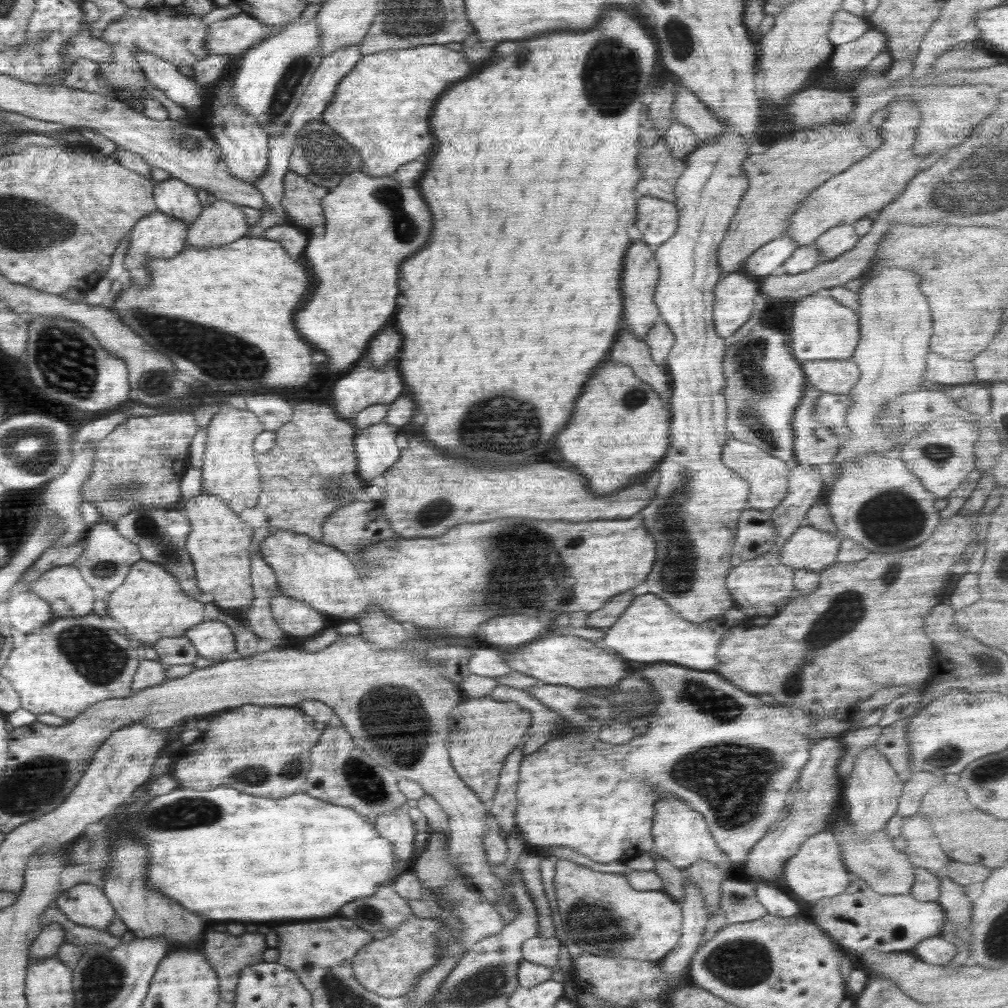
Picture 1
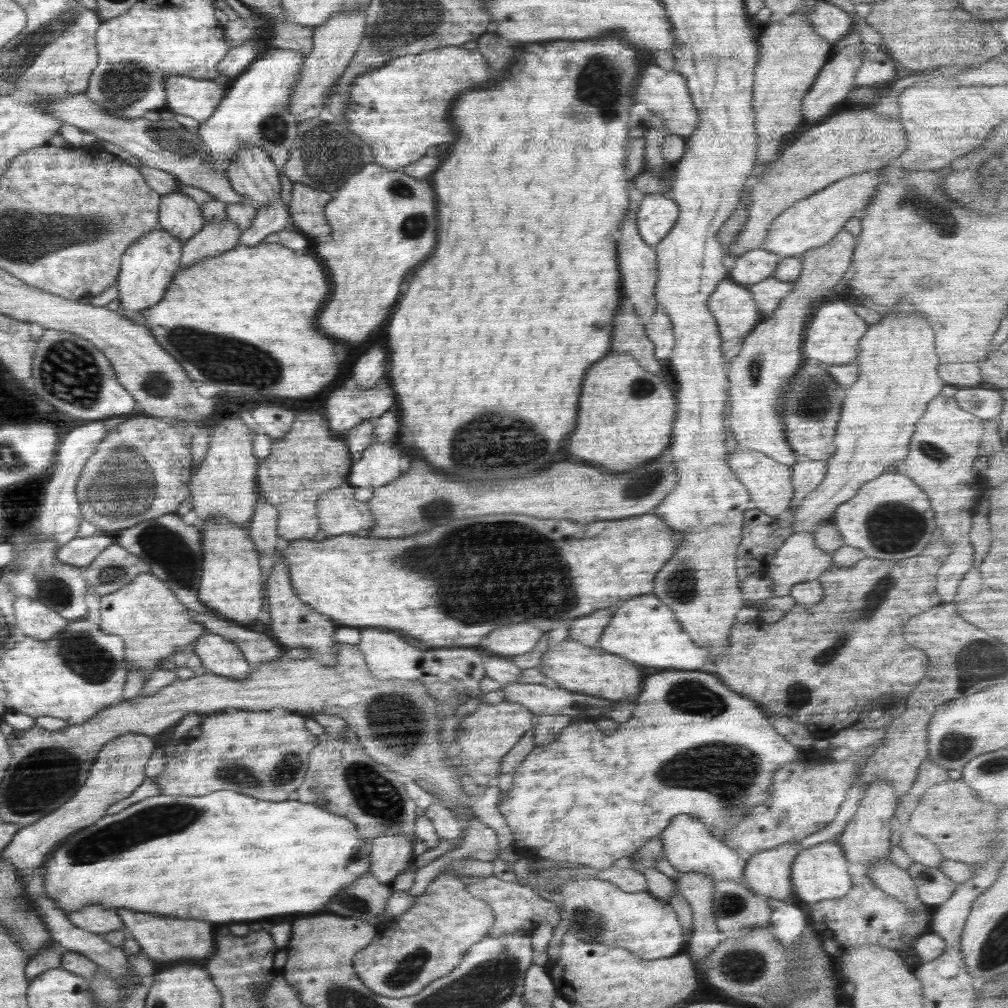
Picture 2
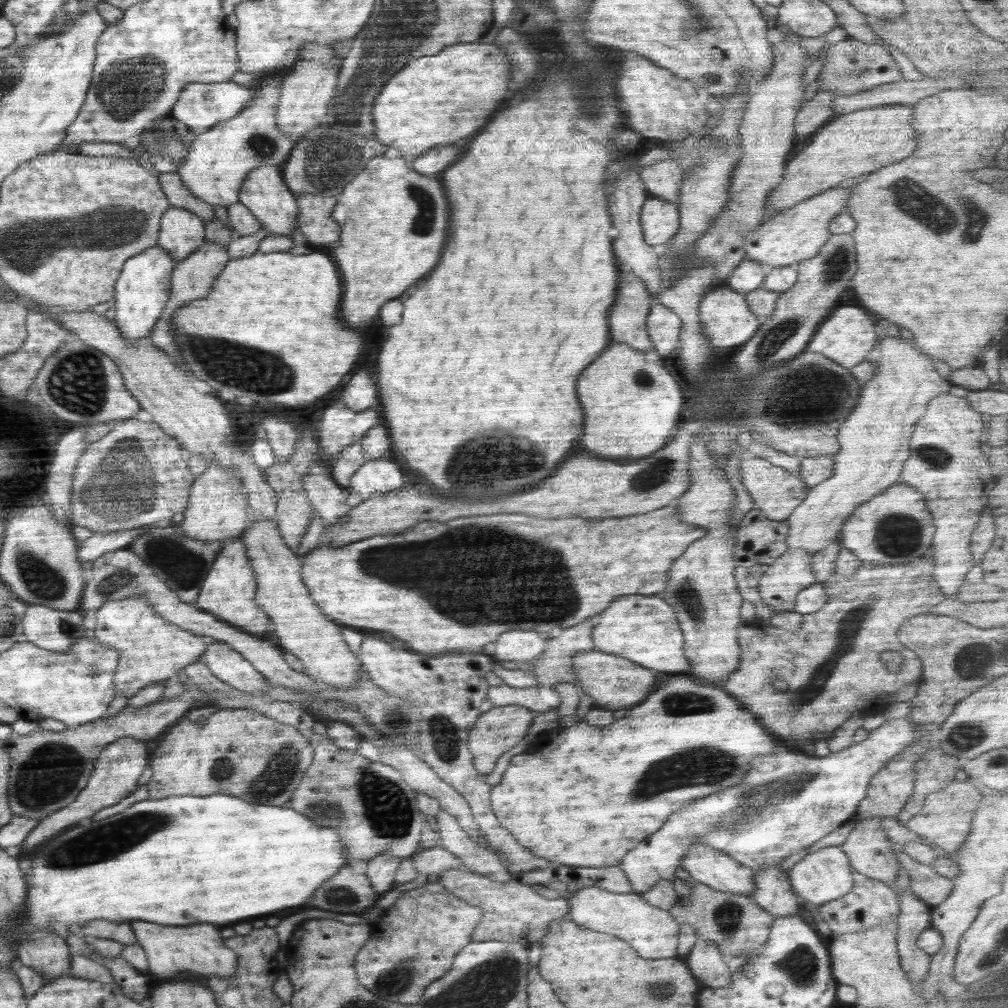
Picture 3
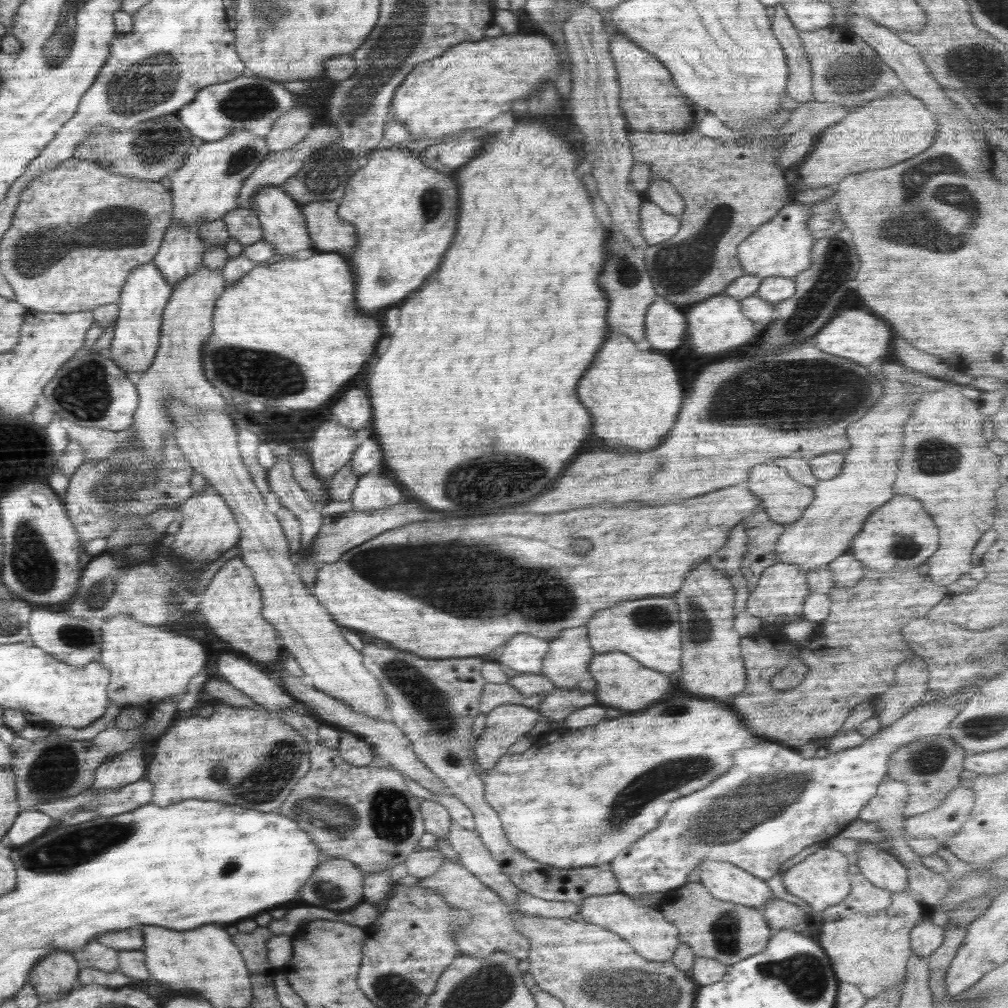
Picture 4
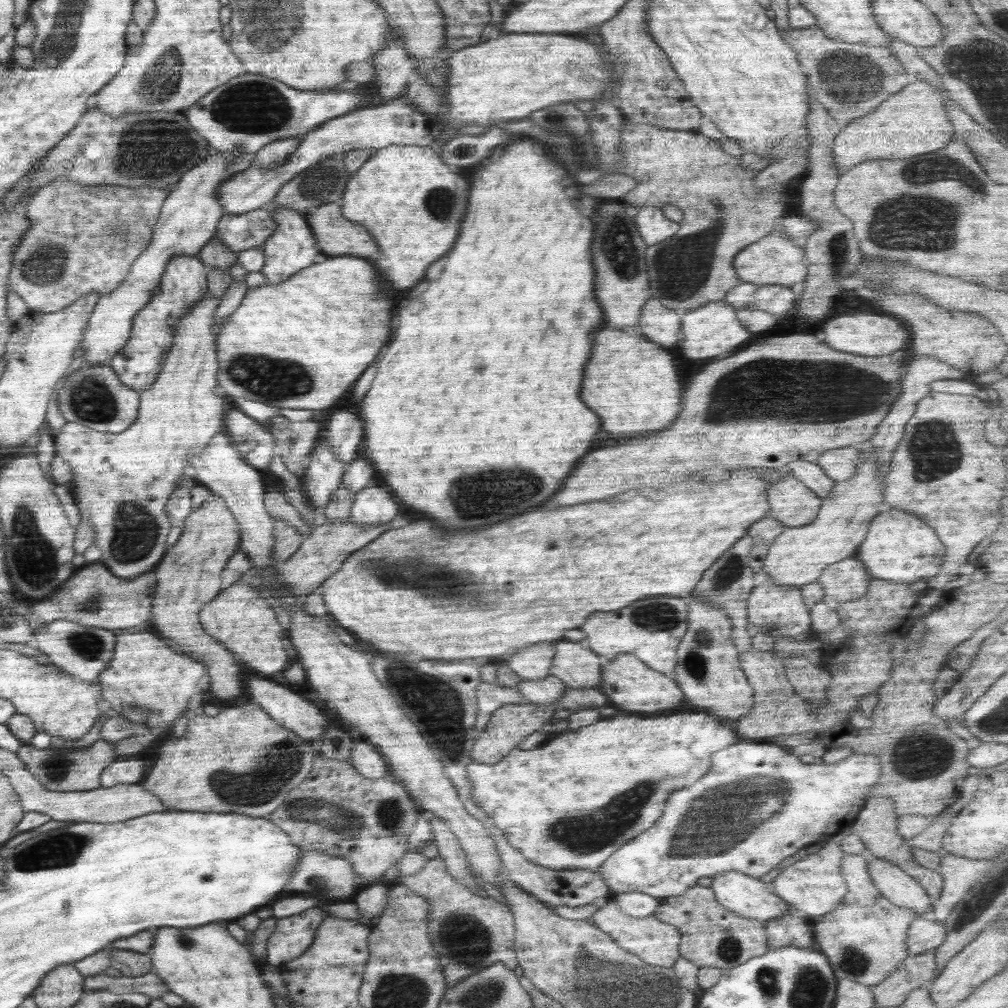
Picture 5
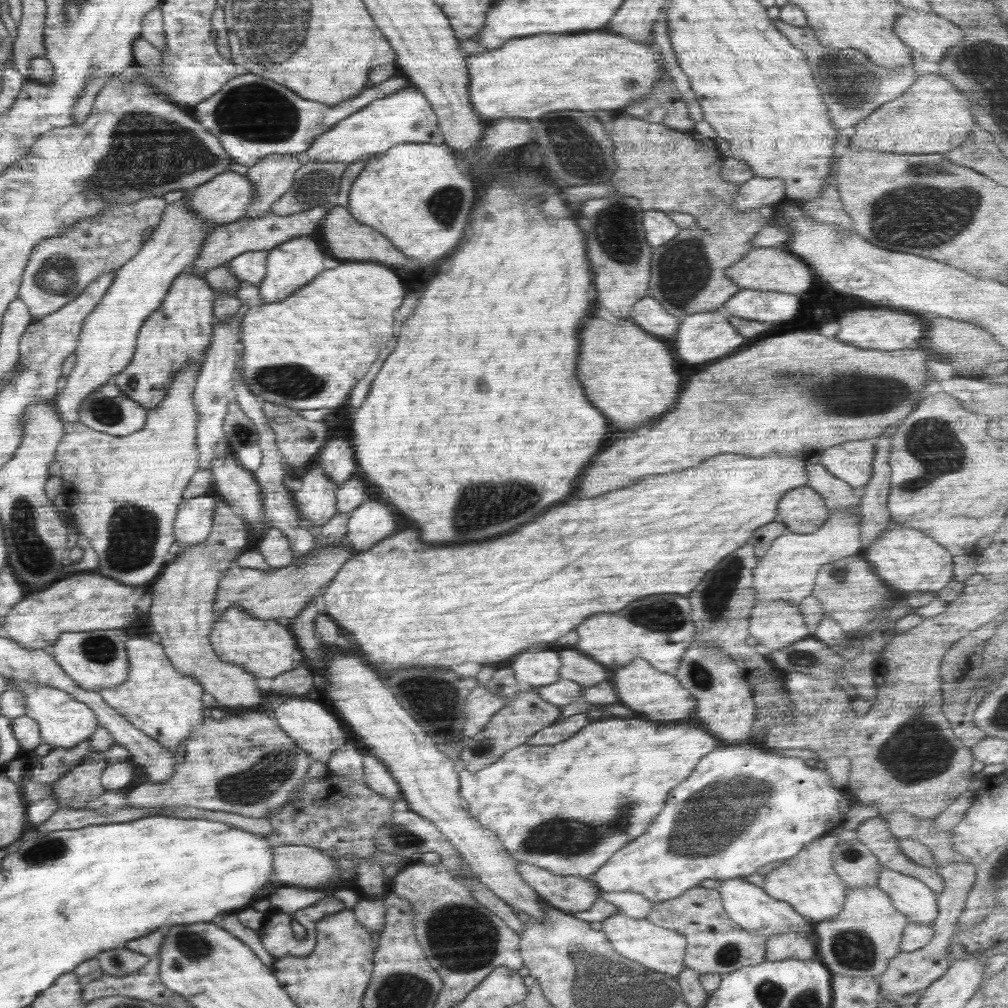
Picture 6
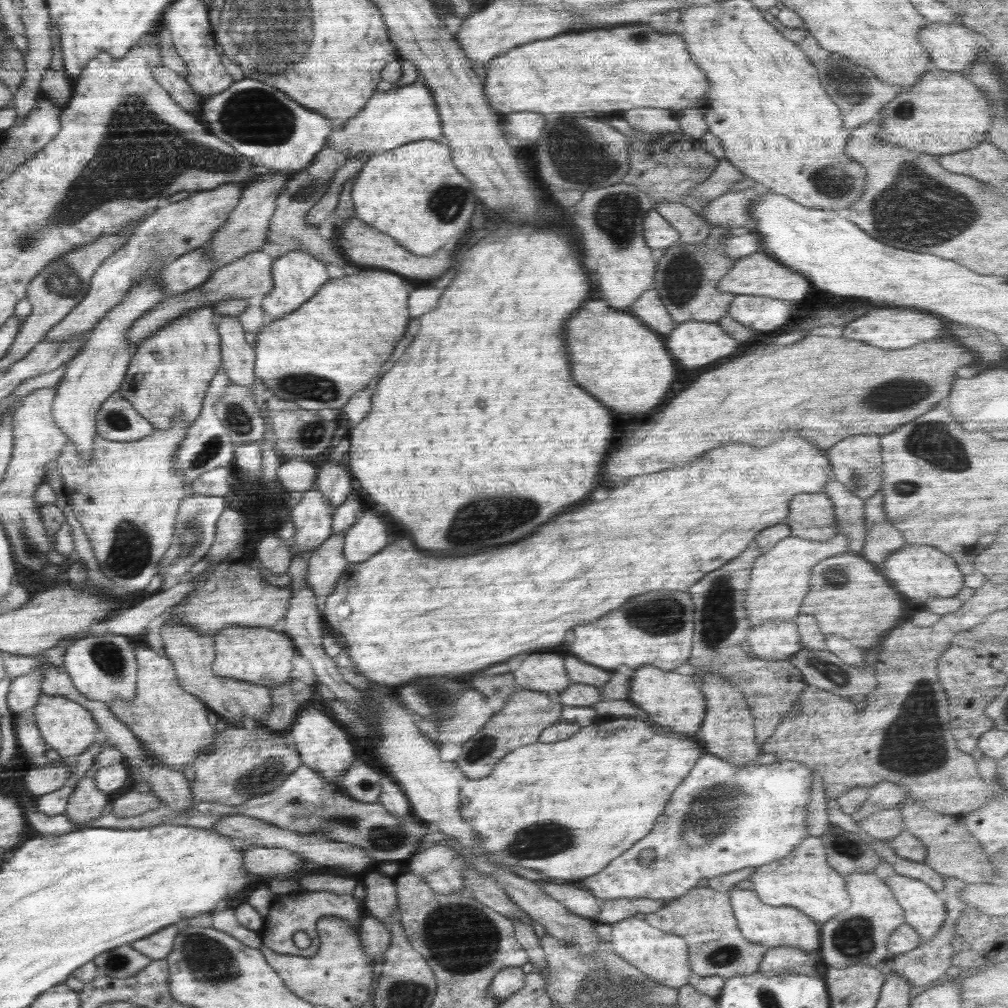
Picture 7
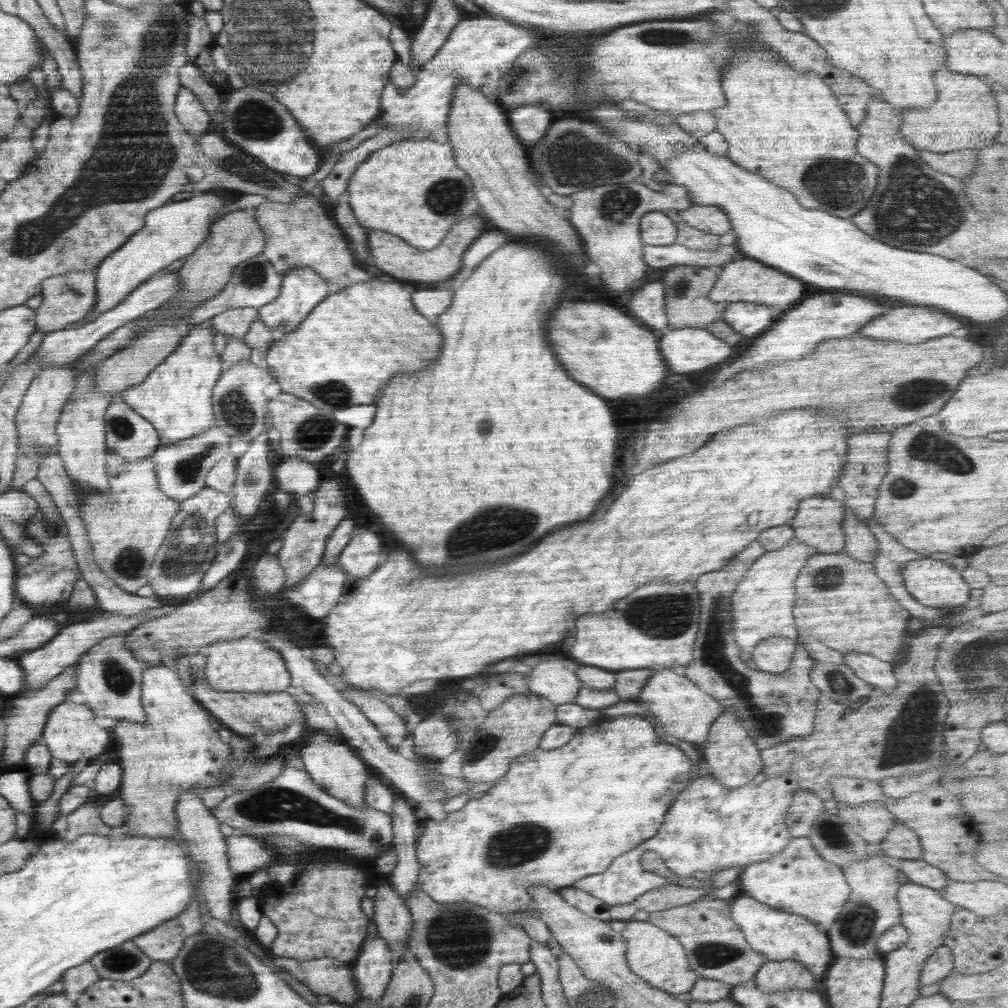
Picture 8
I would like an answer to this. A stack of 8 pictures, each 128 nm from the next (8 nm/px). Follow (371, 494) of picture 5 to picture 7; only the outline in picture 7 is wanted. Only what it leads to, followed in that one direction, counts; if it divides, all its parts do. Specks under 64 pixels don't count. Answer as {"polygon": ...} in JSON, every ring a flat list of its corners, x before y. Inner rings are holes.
{"polygon":[[372,512,360,514,358,522,344,535,343,554,349,563,360,564,388,546,386,524]]}

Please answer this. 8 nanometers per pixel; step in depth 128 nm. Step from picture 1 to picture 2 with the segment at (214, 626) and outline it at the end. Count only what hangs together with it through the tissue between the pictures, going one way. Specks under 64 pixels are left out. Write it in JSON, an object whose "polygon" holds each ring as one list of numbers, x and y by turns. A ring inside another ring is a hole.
{"polygon":[[208,630,194,642,192,650,200,657,206,672,216,676,244,680,253,670,253,666,234,642]]}

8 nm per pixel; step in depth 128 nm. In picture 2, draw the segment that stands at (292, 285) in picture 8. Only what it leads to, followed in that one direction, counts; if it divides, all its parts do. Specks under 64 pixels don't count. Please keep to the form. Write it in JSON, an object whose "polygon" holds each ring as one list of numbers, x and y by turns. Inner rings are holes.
{"polygon":[[240,148,226,174,234,192,258,209,280,198,280,171,262,148]]}

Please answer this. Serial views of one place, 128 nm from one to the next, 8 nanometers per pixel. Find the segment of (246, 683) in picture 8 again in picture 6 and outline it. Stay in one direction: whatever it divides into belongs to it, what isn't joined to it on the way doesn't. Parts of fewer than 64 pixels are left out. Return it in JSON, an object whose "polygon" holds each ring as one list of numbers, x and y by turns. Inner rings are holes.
{"polygon":[[238,606,226,608,222,616,215,618,215,624,210,632,210,643,214,652,222,662,236,664,258,678,276,678,292,670,297,641,289,631,288,626,280,625,276,620,260,620,256,616,246,614]]}

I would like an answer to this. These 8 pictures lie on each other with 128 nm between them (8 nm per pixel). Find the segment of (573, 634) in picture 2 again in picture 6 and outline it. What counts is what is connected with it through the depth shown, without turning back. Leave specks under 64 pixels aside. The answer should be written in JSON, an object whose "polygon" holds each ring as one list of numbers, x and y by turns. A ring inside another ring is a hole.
{"polygon":[[558,648,562,666,558,670,560,678,565,678,580,684,584,688,594,687,604,681,610,680,610,668,604,664,598,664,575,648]]}

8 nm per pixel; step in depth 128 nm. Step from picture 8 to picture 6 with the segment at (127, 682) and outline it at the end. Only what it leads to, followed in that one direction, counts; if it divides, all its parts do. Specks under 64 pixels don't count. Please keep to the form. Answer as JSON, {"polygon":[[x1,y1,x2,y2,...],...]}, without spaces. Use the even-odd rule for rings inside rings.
{"polygon":[[117,629,92,632,64,632,52,644,53,658,75,684,84,690,117,688,129,678,129,655,125,637,128,634]]}

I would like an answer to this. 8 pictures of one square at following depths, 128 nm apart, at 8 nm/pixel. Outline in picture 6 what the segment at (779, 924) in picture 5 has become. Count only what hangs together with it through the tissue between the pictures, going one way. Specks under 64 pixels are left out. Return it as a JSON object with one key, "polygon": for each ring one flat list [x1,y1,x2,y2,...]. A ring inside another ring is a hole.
{"polygon":[[782,932,768,936,766,941,767,962,774,960,788,960,798,958,798,960,811,960,816,957,817,951,813,936,800,934,800,932]]}

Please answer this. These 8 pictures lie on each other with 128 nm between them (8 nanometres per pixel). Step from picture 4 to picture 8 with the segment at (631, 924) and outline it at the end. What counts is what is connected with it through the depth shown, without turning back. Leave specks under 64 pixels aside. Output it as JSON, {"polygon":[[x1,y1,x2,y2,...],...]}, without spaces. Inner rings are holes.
{"polygon":[[639,920,627,921,624,930,620,933,628,943,626,961,632,973,673,996,685,996,692,990,699,979,698,974,690,969,685,948,682,948,681,941,677,937,648,921]]}

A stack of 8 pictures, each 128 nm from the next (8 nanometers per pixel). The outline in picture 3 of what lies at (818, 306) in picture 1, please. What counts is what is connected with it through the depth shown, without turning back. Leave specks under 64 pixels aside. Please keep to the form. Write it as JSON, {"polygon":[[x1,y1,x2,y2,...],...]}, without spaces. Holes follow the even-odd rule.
{"polygon":[[858,306,834,308,818,326,806,350,824,354,824,356,836,361,836,363,850,369,852,366,866,361,866,354,874,349,878,336,882,336,882,334,876,334,876,328,878,327,870,320,870,316,864,314,864,310,858,308]]}

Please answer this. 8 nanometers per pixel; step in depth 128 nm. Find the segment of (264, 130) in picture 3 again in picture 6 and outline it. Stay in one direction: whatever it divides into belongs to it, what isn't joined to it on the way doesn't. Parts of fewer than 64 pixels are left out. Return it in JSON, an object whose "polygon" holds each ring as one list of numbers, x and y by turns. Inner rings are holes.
{"polygon":[[184,194,181,199,167,206,149,241,144,242,141,251,119,269,108,294,84,324,75,352,75,366,66,377,68,381,55,400,63,422,78,423,81,417,77,413,81,404,129,366,136,355,137,335,140,334,146,318,154,310,160,309,174,280,198,257,210,229,205,221,198,219,185,206,186,199,188,195]]}

